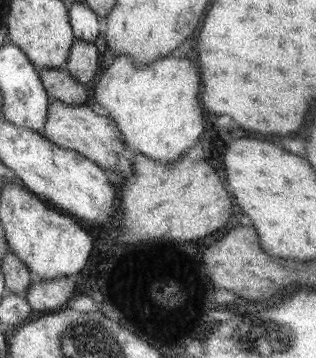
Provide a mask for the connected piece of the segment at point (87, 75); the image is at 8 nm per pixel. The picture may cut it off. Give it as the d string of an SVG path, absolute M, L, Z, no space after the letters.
M75 40L70 48L64 69L68 70L70 75L82 84L95 84L103 69L102 56L95 43Z

